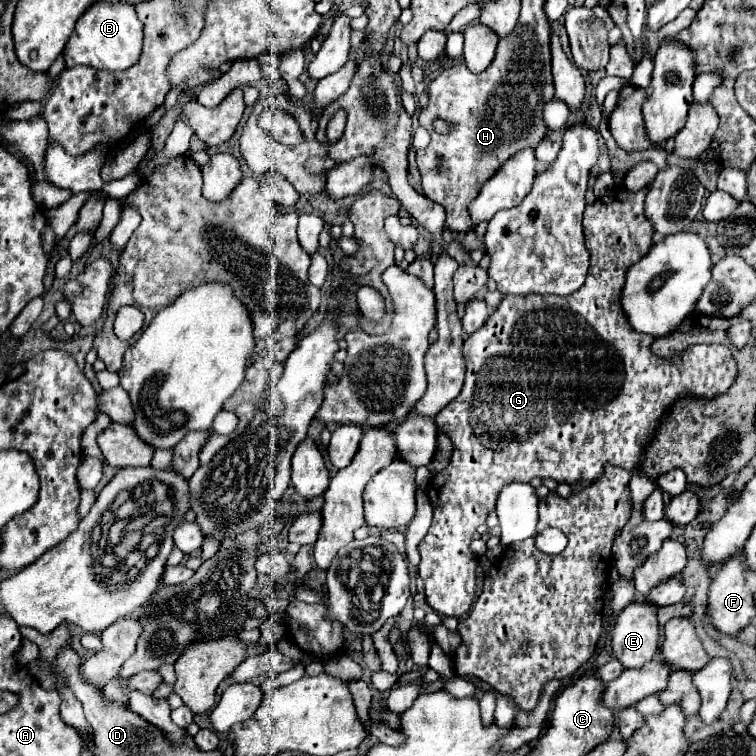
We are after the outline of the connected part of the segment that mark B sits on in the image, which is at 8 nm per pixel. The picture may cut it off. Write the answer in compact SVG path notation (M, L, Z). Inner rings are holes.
M94 4L78 22L76 22L76 32L72 32L64 56L66 56L66 66L92 66L96 70L108 70L108 72L122 72L128 70L132 64L138 62L142 54L142 42L144 42L144 24L138 20L136 10L128 4Z

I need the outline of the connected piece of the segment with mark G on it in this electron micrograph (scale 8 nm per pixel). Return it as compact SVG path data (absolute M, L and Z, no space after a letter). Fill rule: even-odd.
M618 188L610 194L606 194L604 198L598 198L596 202L588 204L584 210L584 234L586 234L586 248L590 252L590 256L594 256L594 262L590 262L590 270L584 282L584 288L580 288L580 292L574 292L572 296L566 298L558 298L558 296L540 296L540 294L528 294L528 296L504 296L504 300L500 302L498 310L488 318L486 326L480 328L478 332L474 332L472 336L468 336L468 340L464 342L464 356L466 356L466 382L462 392L458 394L456 400L452 400L444 410L438 412L438 416L434 418L438 428L442 432L446 432L454 444L454 452L450 458L448 468L444 468L442 472L438 472L434 476L434 484L432 484L432 504L434 504L434 518L432 518L432 526L428 530L428 534L424 536L424 540L418 544L418 552L420 552L420 566L418 566L418 574L424 580L424 590L426 590L426 602L430 604L430 608L438 614L438 616L454 616L454 618L462 618L464 614L468 614L468 610L472 608L475 600L476 587L476 566L478 560L476 556L470 552L470 542L478 530L478 526L486 524L488 514L494 510L496 506L496 498L498 492L510 484L510 482L530 482L532 478L554 478L556 482L566 482L566 484L578 484L584 480L598 480L600 476L604 476L606 466L614 466L614 468L624 468L624 470L638 470L646 448L650 446L658 426L662 424L662 420L666 418L666 414L672 410L676 400L682 400L686 396L694 396L694 398L716 398L728 392L728 388L732 386L734 378L736 378L736 362L730 354L728 346L722 344L708 344L708 346L692 346L676 356L670 358L660 358L656 354L652 354L650 346L654 342L652 336L644 336L640 332L636 332L630 322L628 316L622 310L622 302L620 302L620 294L624 288L624 280L626 280L626 272L632 264L636 264L642 256L648 254L648 250L652 248L652 236L654 236L654 228L652 222L646 218L644 214L644 200L648 196L648 188L642 188L638 192L630 192L624 188Z

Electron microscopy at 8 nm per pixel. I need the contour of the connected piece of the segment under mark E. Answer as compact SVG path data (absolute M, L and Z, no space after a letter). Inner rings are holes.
M632 602L616 618L612 654L626 668L640 668L658 652L658 608L652 602Z

